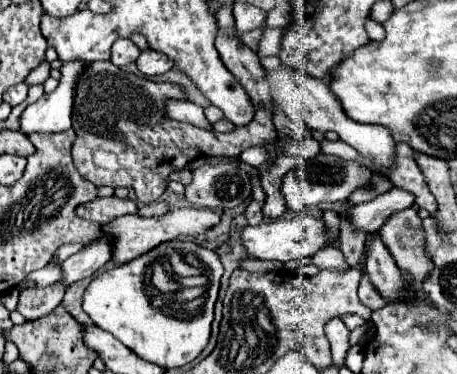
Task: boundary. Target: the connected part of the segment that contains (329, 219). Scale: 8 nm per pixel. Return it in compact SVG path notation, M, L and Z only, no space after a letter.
M324 210L322 212L322 220L328 224L328 228L330 228L330 234L332 236L338 236L338 224L340 224L340 218L338 218L338 214L334 212L334 210Z

